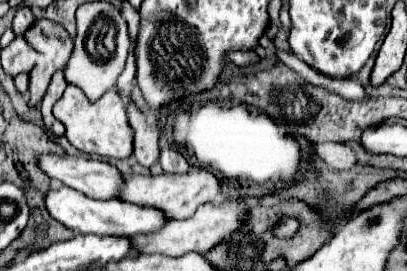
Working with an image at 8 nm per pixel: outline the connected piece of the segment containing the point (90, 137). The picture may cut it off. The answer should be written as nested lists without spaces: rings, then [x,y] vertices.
[[[68,86],[64,96],[54,106],[54,116],[66,126],[66,138],[72,146],[86,154],[98,154],[104,158],[128,158],[132,154],[134,132],[128,124],[126,108],[116,90],[108,90],[98,102],[88,102],[80,88]]]

